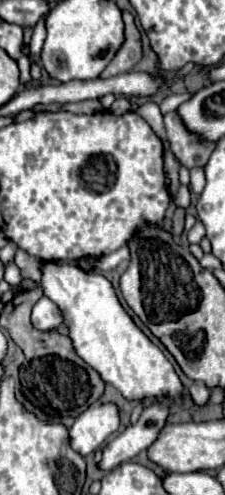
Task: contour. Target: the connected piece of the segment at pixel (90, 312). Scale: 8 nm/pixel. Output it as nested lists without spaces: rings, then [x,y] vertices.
[[[43,265],[43,293],[55,301],[63,313],[69,329],[69,339],[77,355],[89,363],[103,381],[111,383],[127,399],[157,399],[157,397],[179,397],[181,381],[175,375],[173,365],[161,353],[157,345],[133,323],[129,313],[117,299],[113,285],[95,273],[83,273],[73,265]]]

